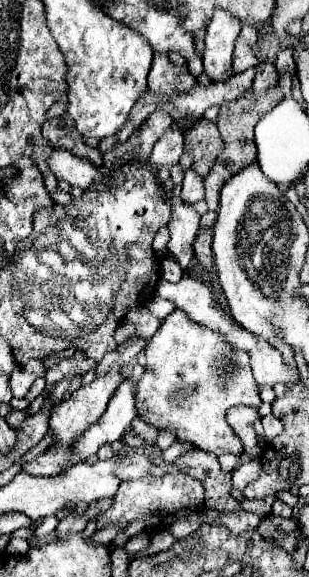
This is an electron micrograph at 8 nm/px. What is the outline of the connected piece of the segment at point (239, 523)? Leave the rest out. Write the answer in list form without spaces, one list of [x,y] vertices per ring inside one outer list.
[[[240,511],[240,513],[222,513],[220,515],[220,521],[218,525],[230,529],[234,535],[246,531],[246,529],[256,529],[260,525],[262,517],[256,515],[256,513],[246,513],[246,511]]]

